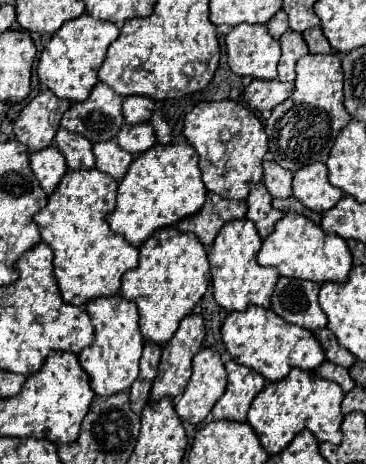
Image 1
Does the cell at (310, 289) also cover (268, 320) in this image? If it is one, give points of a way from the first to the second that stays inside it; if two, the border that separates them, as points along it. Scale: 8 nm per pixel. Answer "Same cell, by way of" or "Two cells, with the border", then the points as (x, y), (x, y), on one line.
Two cells, with the border (270, 307), (277, 316), (281, 316), (289, 324), (301, 326), (301, 328), (306, 328), (313, 332)

